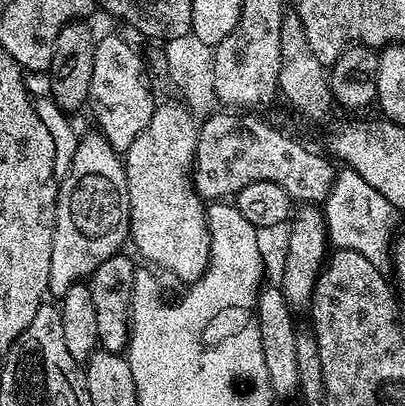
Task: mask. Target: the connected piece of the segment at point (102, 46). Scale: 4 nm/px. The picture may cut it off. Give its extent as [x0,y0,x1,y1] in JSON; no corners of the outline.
[86,34,158,152]

